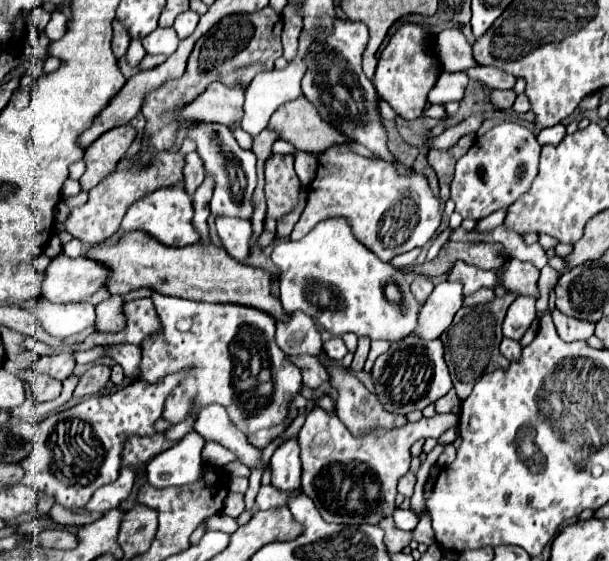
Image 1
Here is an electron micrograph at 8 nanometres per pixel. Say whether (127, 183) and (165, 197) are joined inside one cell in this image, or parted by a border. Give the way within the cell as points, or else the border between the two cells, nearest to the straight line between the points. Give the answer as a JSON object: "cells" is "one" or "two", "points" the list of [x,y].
{"cells":"two","points":[[99,245],[102,240],[108,239],[114,232],[118,231],[124,214],[126,214],[127,209],[136,200],[160,188],[180,183]]}

